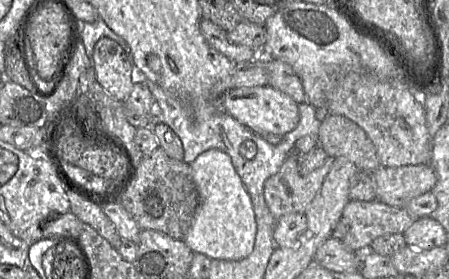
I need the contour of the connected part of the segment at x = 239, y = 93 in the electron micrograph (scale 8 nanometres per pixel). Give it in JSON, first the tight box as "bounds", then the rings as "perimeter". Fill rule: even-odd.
{"bounds":[219,85,299,137],"perimeter":[[[270,85],[230,89],[222,95],[219,105],[252,132],[265,137],[283,137],[299,123],[298,103]]]}

